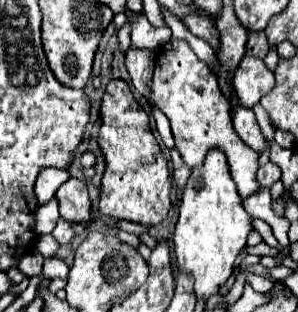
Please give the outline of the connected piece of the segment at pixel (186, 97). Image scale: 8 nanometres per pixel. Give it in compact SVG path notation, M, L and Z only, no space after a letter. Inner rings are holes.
M172 38L164 46L156 50L156 68L152 80L152 104L156 104L170 120L176 148L186 162L188 168L196 168L204 164L204 158L210 150L218 148L226 154L232 180L238 186L238 194L242 200L256 194L260 184L256 180L258 158L260 152L252 150L234 130L230 120L230 102L224 98L224 92L218 86L216 74L206 66L206 62L198 60L194 50L186 40Z

